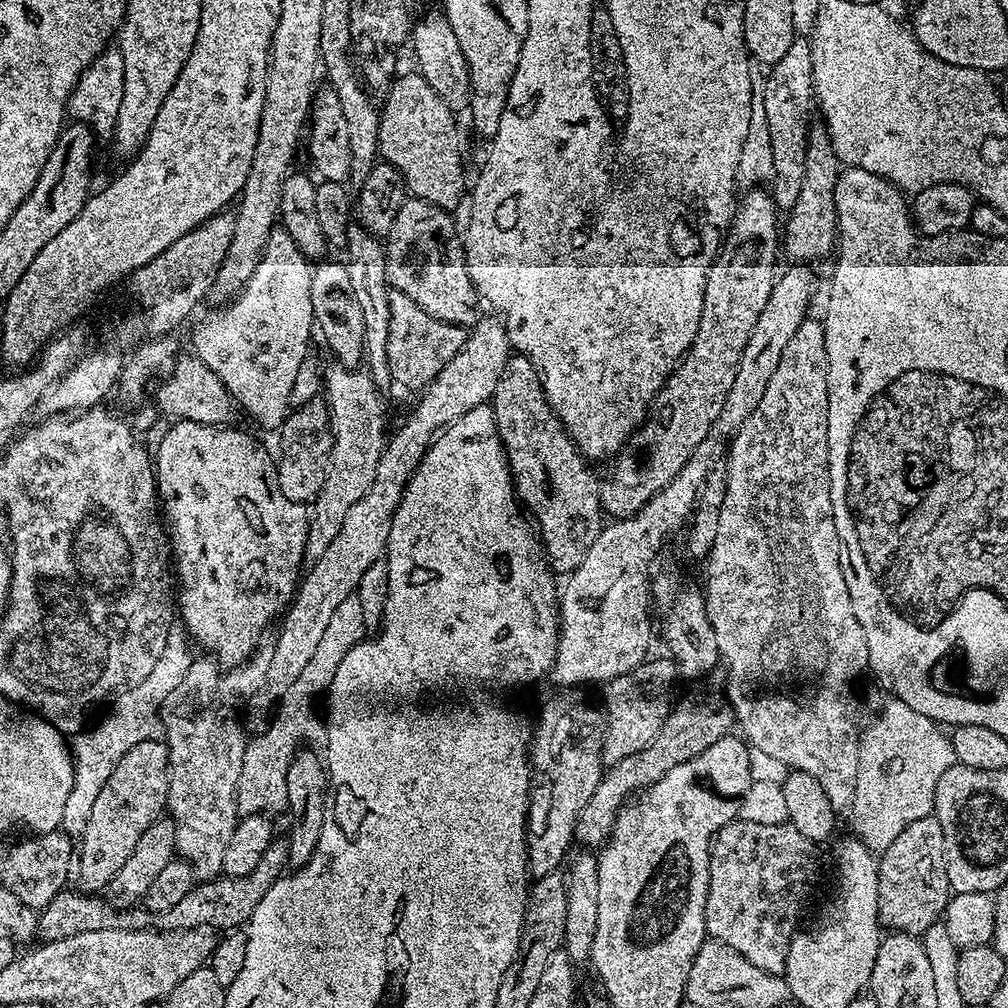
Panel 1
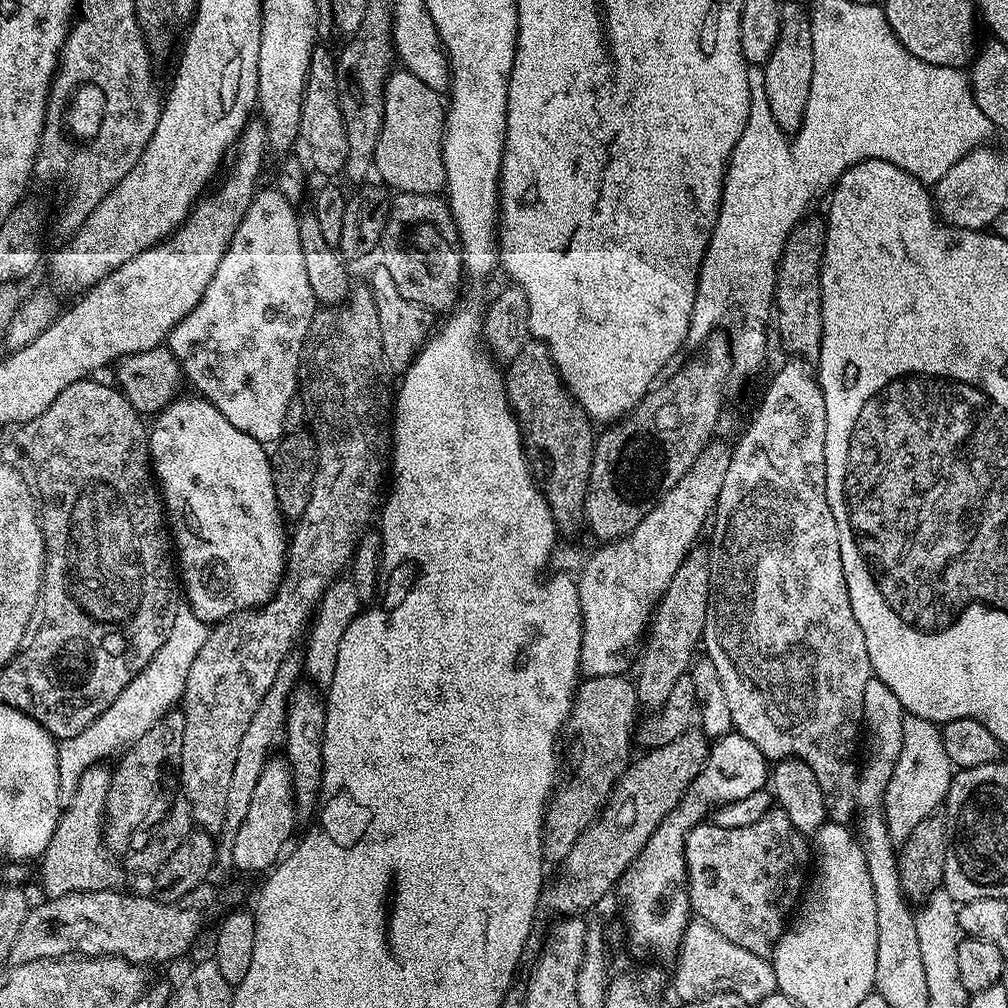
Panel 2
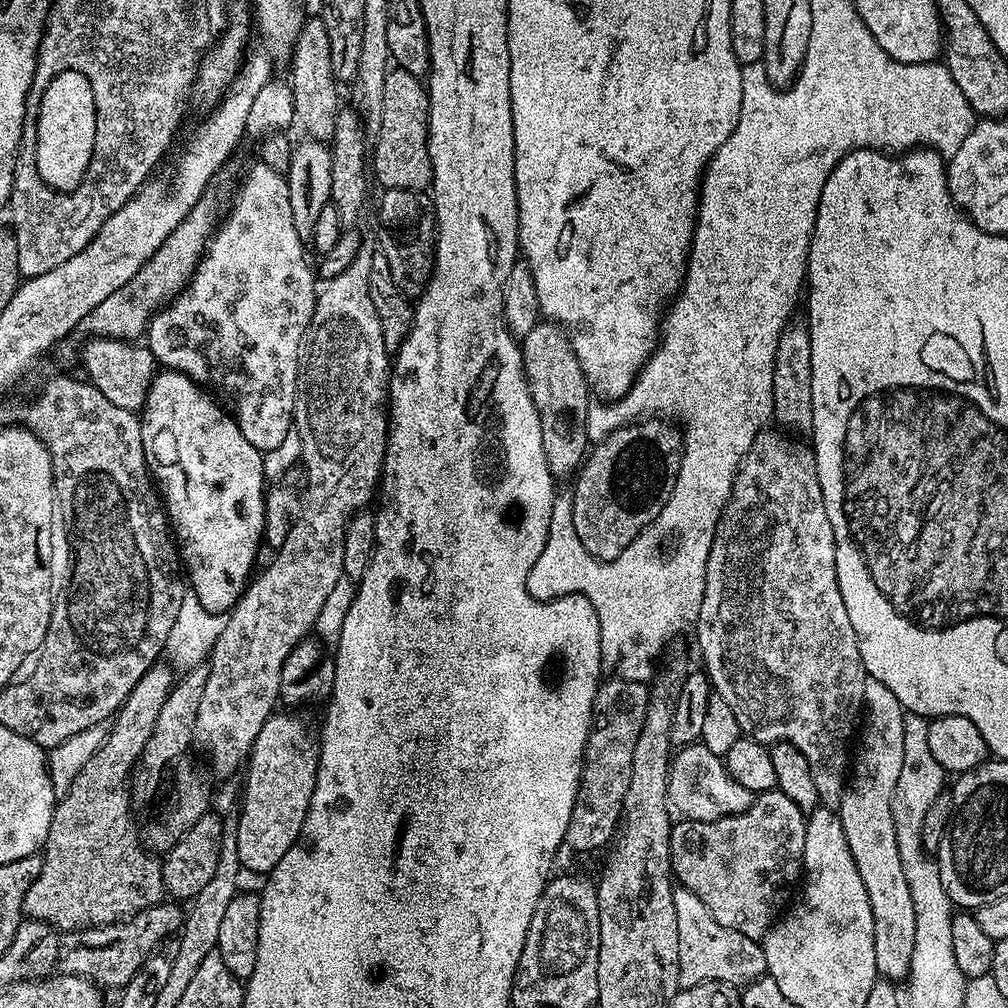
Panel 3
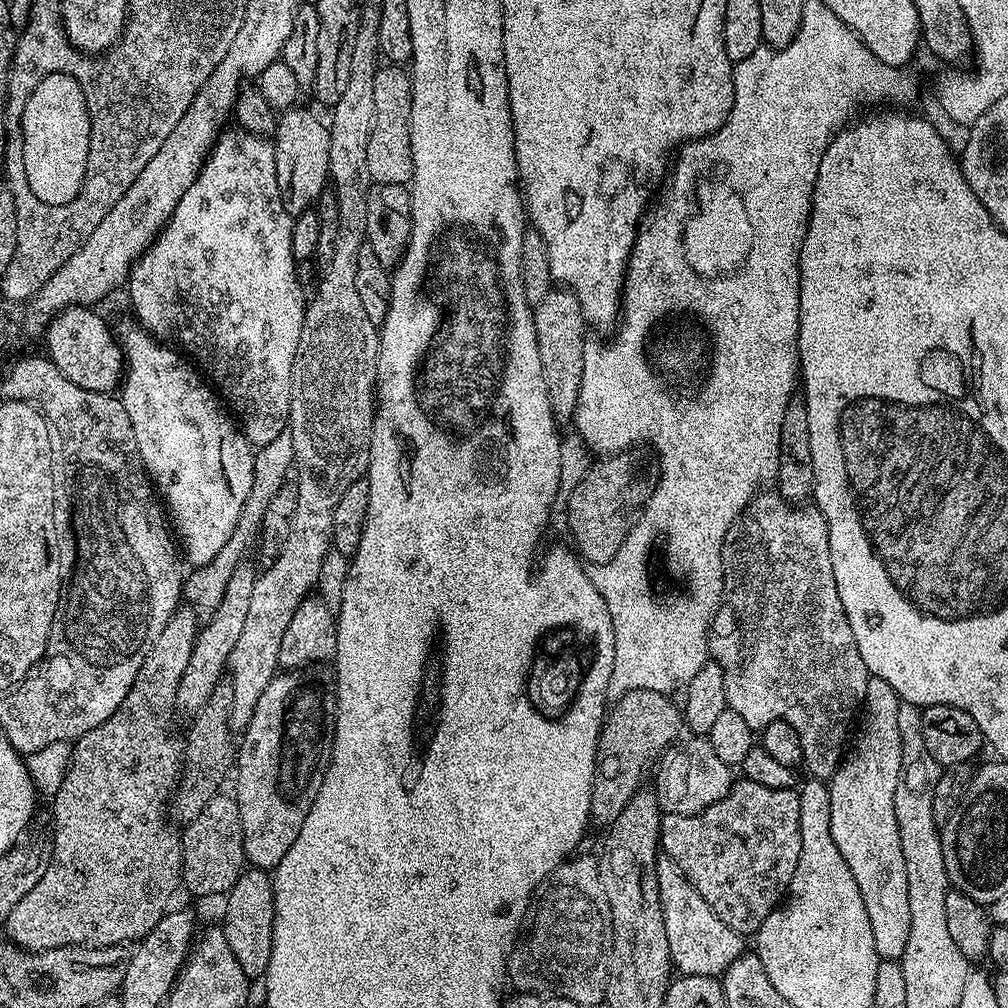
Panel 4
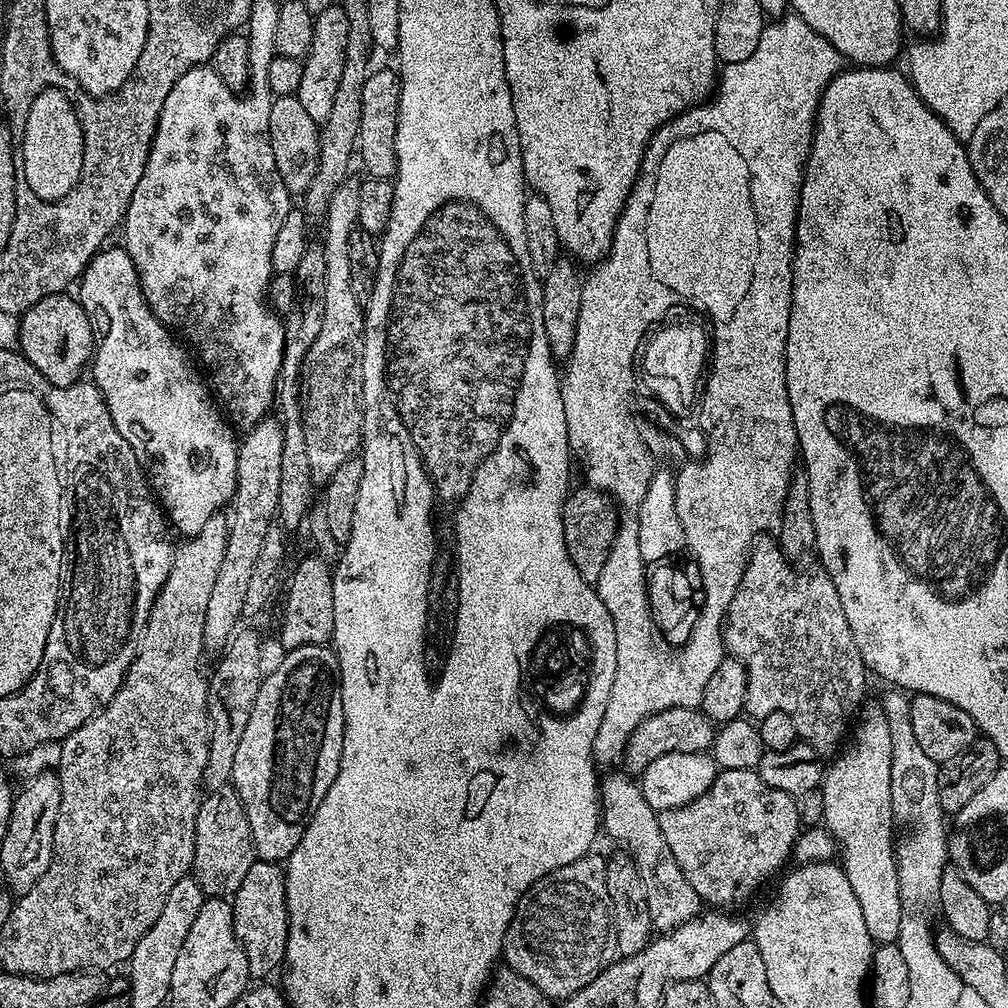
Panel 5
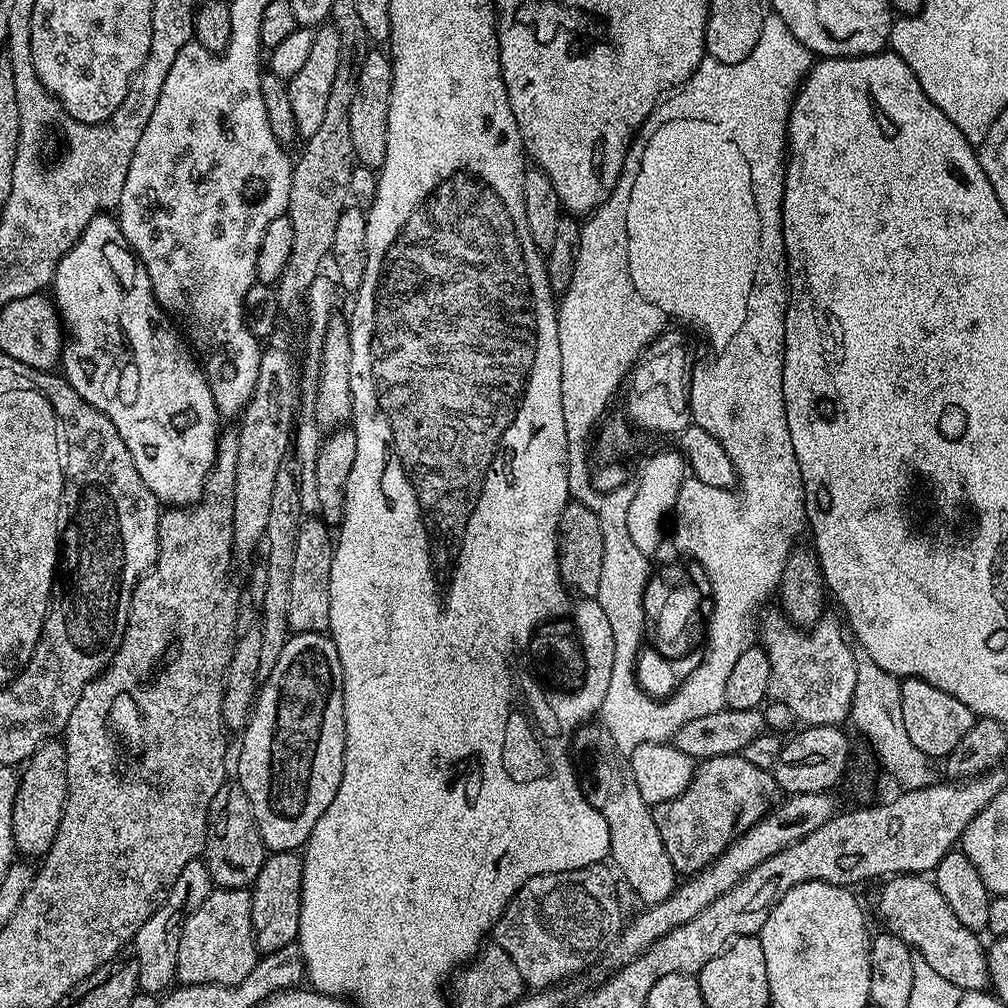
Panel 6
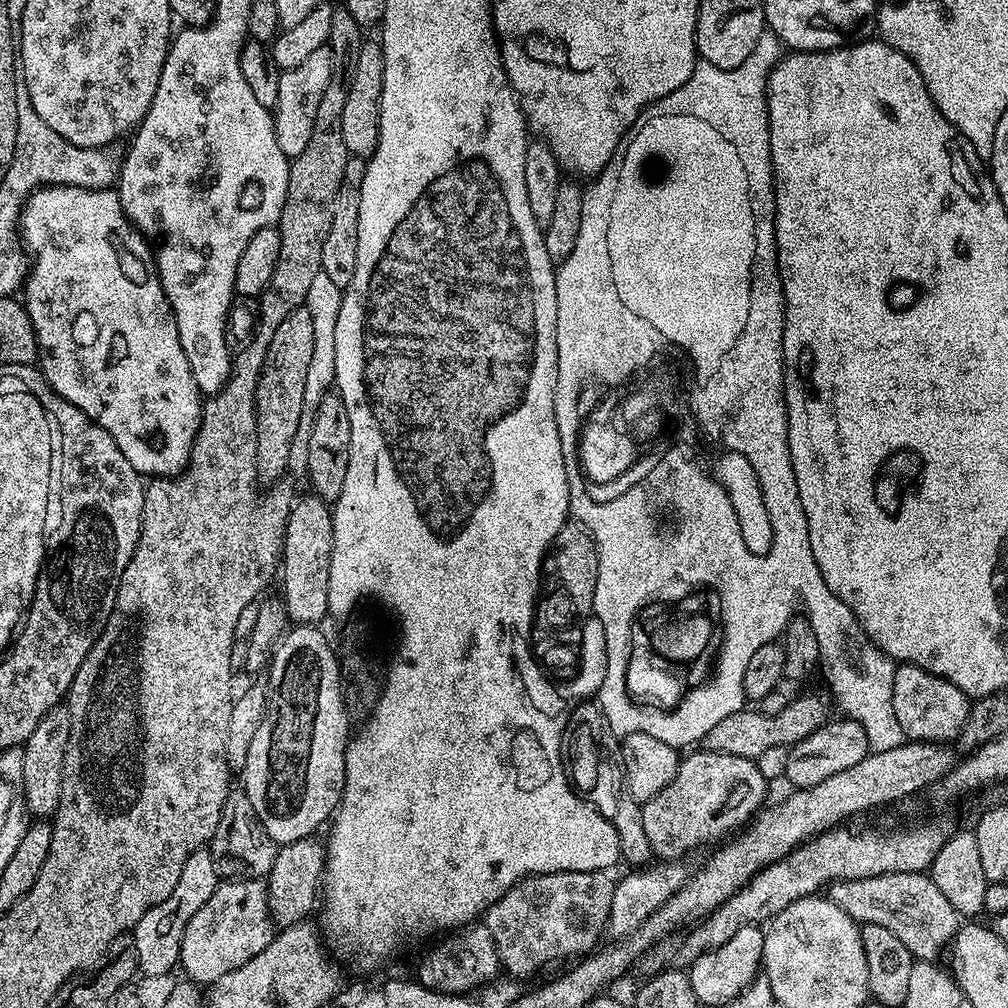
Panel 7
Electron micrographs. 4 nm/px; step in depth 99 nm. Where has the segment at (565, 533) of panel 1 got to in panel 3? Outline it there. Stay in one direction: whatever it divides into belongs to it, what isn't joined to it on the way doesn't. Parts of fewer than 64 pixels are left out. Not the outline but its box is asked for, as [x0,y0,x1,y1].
[520,318,590,478]

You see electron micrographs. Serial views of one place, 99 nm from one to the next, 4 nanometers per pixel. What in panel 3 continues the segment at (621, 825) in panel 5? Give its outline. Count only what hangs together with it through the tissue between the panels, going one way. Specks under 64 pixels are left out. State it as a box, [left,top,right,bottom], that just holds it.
[672,886,768,988]

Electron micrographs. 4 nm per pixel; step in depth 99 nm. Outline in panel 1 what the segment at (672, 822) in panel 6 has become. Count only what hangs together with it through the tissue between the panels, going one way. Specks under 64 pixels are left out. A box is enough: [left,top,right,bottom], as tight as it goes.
[706,819,820,976]

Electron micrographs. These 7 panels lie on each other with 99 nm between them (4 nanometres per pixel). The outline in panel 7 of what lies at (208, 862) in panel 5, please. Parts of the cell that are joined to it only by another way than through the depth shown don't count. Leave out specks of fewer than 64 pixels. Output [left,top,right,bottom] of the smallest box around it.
[210,790,277,878]

